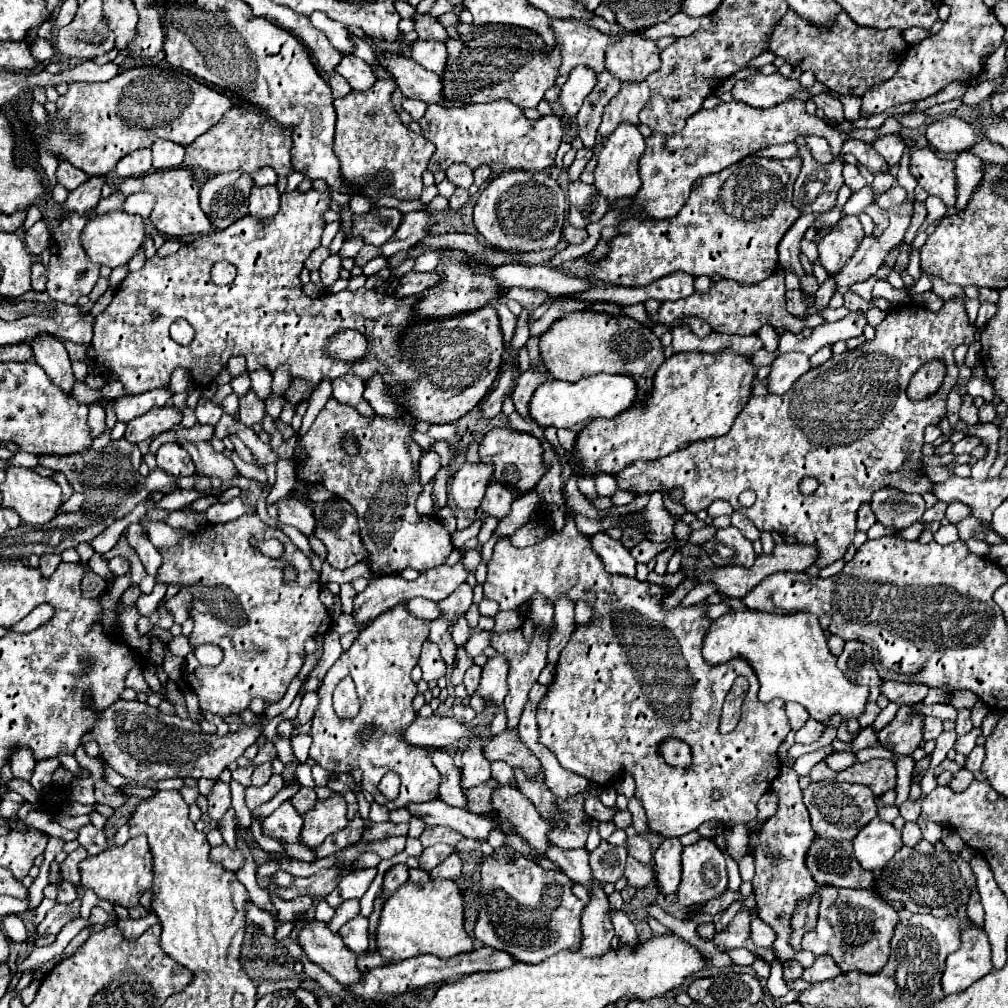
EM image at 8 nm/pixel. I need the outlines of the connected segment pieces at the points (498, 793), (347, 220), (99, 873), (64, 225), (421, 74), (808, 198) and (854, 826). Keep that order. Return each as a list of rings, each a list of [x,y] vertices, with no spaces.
[[[500,784],[492,790],[492,806],[516,828],[518,836],[526,838],[538,854],[544,854],[544,848],[548,846],[548,822],[540,820],[532,800],[528,800],[516,786]]]
[[[342,208],[340,216],[346,234],[352,230],[352,236],[364,236],[366,244],[374,246],[386,244],[404,218],[404,214],[396,208],[378,208],[376,212],[370,210],[368,214],[362,216],[354,214],[350,208]]]
[[[144,836],[138,838],[130,838],[124,846],[116,846],[108,852],[102,852],[98,856],[88,856],[82,864],[80,864],[80,886],[76,886],[78,894],[82,894],[84,890],[94,890],[94,894],[100,900],[108,900],[112,904],[124,906],[124,908],[136,908],[140,896],[150,888],[152,882],[152,866],[150,866],[150,850],[148,850],[148,842],[144,840]]]
[[[70,212],[70,216],[66,216],[58,228],[54,228],[52,232],[52,246],[50,246],[50,270],[48,270],[48,282],[46,282],[46,292],[54,298],[60,300],[64,304],[76,304],[80,296],[90,294],[90,290],[94,288],[96,280],[98,280],[98,272],[100,266],[92,264],[80,244],[80,232],[84,230],[88,218]]]
[[[384,54],[378,56],[378,60],[396,78],[396,84],[406,98],[448,106],[448,100],[442,94],[442,78],[438,74],[420,68],[420,64],[416,64],[412,58],[402,58],[398,54]]]
[[[800,148],[802,170],[794,184],[794,204],[802,212],[828,212],[836,206],[838,190],[844,186],[842,156],[836,156],[828,164],[816,162],[808,156],[806,148]]]
[[[822,780],[822,782],[810,782],[804,790],[804,804],[810,812],[812,828],[816,836],[826,840],[844,840],[852,842],[854,836],[864,828],[878,812],[876,808],[876,796],[868,786],[862,784],[848,784],[848,782],[834,782],[834,780]]]

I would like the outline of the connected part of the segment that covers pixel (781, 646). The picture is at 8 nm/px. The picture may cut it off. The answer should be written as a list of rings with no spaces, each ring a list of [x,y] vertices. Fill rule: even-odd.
[[[744,610],[714,620],[708,628],[702,648],[704,660],[722,664],[732,656],[744,656],[758,680],[760,702],[774,698],[802,704],[810,718],[826,722],[826,716],[840,716],[842,720],[856,720],[868,702],[868,686],[852,684],[836,666],[836,656],[828,648],[828,640],[816,616],[808,612],[796,614],[768,614],[758,610]]]

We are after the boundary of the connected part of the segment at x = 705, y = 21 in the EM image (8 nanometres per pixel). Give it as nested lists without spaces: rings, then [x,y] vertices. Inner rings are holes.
[[[678,12],[670,20],[654,24],[654,26],[646,28],[644,32],[634,32],[634,34],[644,36],[646,40],[658,40],[658,38],[664,38],[664,36],[680,38],[680,36],[690,36],[698,28],[708,28],[708,26],[710,26],[710,16],[706,16],[706,18],[692,18],[692,16],[684,16],[682,12]]]

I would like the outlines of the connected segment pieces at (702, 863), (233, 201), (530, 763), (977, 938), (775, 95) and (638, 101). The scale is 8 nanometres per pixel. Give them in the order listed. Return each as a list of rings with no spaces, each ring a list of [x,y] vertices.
[[[698,838],[698,842],[682,850],[682,882],[678,886],[680,906],[720,898],[726,886],[724,852],[714,840]]]
[[[244,172],[216,174],[200,190],[200,206],[214,228],[228,228],[248,214],[248,194],[252,176]]]
[[[502,732],[498,736],[492,736],[490,742],[484,744],[484,758],[486,760],[504,760],[512,768],[520,766],[528,776],[534,776],[540,768],[540,762],[518,738],[518,732]]]
[[[966,918],[966,928],[962,932],[962,946],[958,952],[946,958],[946,970],[942,974],[944,994],[956,994],[966,990],[972,982],[982,978],[990,968],[990,942],[982,926]]]
[[[776,72],[770,76],[756,74],[750,78],[742,78],[734,84],[732,94],[738,102],[744,102],[744,104],[750,104],[756,108],[772,108],[776,104],[794,100],[796,94],[806,92],[810,96],[816,96],[826,90],[827,88],[818,82],[814,86],[806,88],[800,84],[800,80],[790,80],[790,78],[784,78],[782,74]]]
[[[646,82],[622,84],[618,96],[614,96],[604,110],[598,134],[602,138],[608,138],[614,132],[614,128],[622,122],[636,126],[638,114],[644,106],[648,106],[648,102],[650,102],[650,88],[646,86]]]

